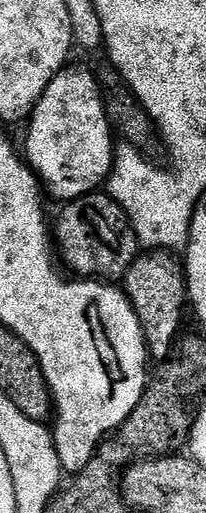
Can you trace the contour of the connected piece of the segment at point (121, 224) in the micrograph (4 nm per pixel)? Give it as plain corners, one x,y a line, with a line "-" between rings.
95,191
86,194
85,197
78,197
75,201
63,204
61,209
58,226
55,224
52,229
56,253
61,264
71,274
82,279
101,279
107,283
121,282
128,267
140,253
138,237
126,212
106,191

